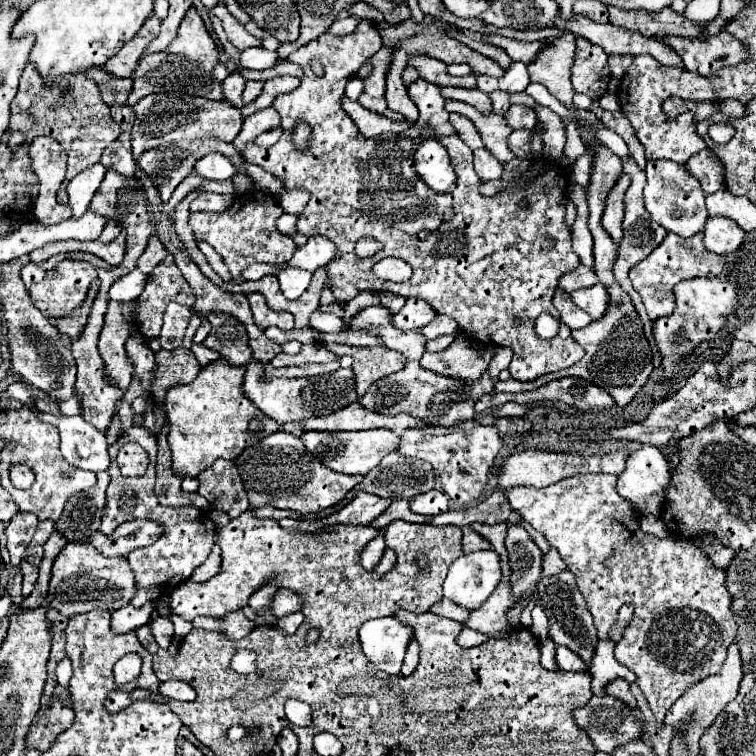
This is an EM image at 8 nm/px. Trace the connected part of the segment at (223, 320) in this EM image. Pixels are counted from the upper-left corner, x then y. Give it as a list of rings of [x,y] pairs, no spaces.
[[[210,313],[208,321],[212,323],[212,331],[204,345],[226,357],[230,365],[248,365],[252,361],[252,351],[244,323],[226,313]]]

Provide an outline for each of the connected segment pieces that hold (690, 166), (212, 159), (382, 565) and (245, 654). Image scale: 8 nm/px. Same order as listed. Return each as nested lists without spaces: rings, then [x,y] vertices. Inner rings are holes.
[[[704,149],[698,155],[694,155],[686,163],[686,169],[700,179],[704,193],[716,193],[724,187],[724,167],[710,149]]]
[[[208,153],[196,163],[196,173],[204,179],[216,179],[216,181],[226,181],[236,175],[236,167],[228,161],[228,157],[220,153]]]
[[[386,549],[386,553],[384,553],[382,561],[378,563],[376,571],[378,571],[378,573],[386,573],[388,569],[392,569],[392,567],[394,567],[394,563],[396,563],[396,553],[394,553],[392,549]]]
[[[240,649],[240,651],[232,657],[230,667],[232,667],[236,673],[258,673],[256,655],[254,655],[250,649]]]

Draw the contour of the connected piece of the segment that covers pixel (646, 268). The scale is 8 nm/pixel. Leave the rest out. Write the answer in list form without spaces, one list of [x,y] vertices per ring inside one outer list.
[[[668,233],[652,255],[648,255],[644,261],[640,261],[636,267],[630,269],[632,285],[641,295],[650,319],[666,317],[674,311],[676,303],[674,303],[674,291],[672,289],[678,281],[692,279],[696,275],[698,277],[716,277],[716,275],[720,275],[720,271],[724,267],[724,255],[710,253],[704,247],[702,237],[704,237],[704,233],[696,233],[690,239],[682,239],[676,233]]]

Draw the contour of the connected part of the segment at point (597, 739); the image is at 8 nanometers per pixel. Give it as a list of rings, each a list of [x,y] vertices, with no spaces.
[[[610,695],[592,697],[588,701],[588,705],[576,709],[574,719],[588,733],[588,737],[598,747],[598,751],[604,751],[604,753],[612,753],[612,749],[616,749],[618,745],[628,743],[632,739],[642,739],[642,735],[644,735],[642,711],[638,707],[628,709],[628,705],[624,705],[624,701],[616,701],[616,697],[610,697]]]

